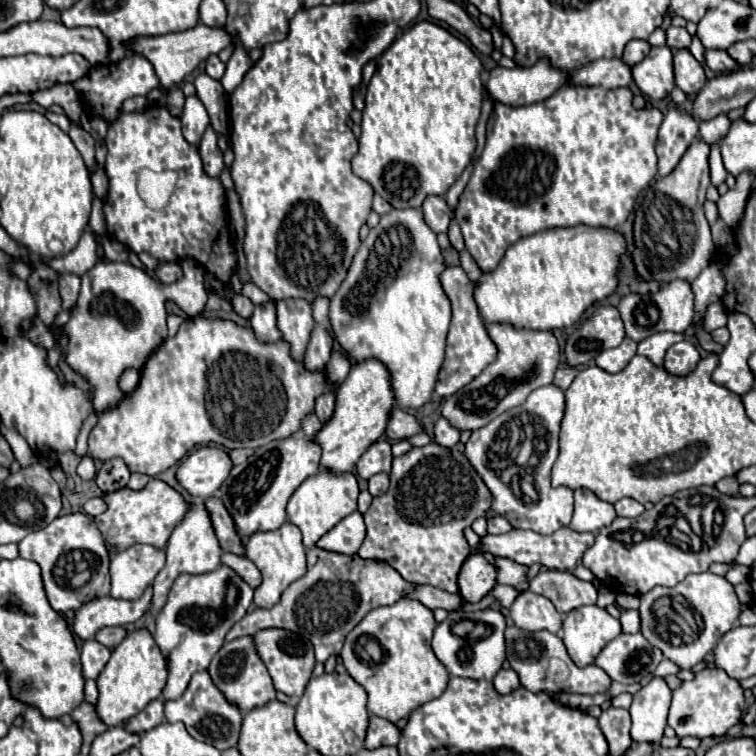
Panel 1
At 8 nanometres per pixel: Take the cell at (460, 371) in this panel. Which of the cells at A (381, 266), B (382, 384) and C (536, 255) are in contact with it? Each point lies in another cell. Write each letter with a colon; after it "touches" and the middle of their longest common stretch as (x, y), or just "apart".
A: touches (448, 326)
B: apart
C: touches (476, 304)

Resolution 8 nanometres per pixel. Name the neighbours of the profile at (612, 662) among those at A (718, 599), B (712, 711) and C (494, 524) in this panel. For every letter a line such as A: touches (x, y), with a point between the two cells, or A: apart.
A: touches (651, 643)
B: apart
C: apart

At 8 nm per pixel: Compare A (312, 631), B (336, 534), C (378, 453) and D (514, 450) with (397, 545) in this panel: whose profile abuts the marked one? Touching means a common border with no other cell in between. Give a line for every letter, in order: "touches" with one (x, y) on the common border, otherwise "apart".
A: touches (390, 565)
B: touches (365, 533)
C: touches (391, 464)
D: touches (480, 477)

